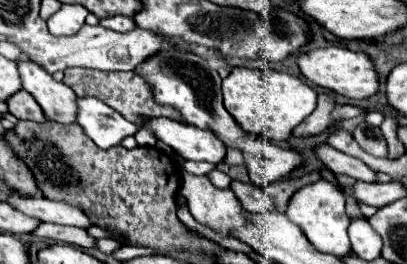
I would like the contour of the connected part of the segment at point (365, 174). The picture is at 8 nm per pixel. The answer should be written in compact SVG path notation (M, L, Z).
M318 145L316 147L318 157L322 159L322 163L336 175L348 175L356 181L366 181L366 183L376 183L376 171L372 171L366 163L362 163L356 157L350 157L330 145Z

